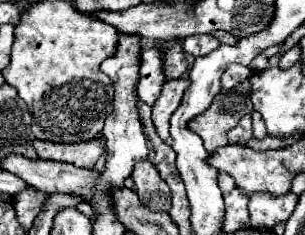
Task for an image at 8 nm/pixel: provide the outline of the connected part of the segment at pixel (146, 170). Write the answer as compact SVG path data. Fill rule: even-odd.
M143 158L141 162L137 162L131 178L135 182L135 188L137 188L137 194L139 194L143 206L151 208L153 212L169 210L169 206L171 206L169 186L165 186L165 182L161 182L161 176L157 174L157 168L153 166L153 162L149 158Z

